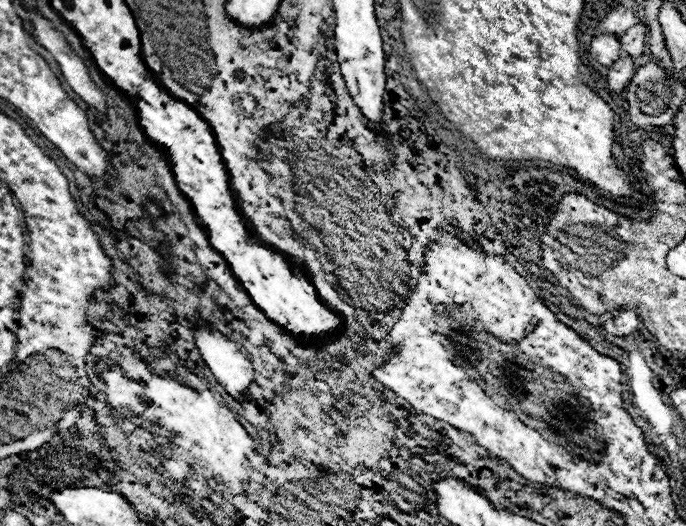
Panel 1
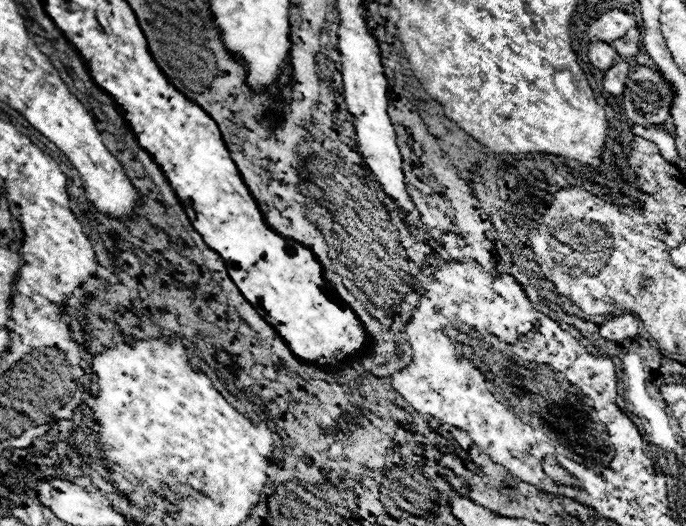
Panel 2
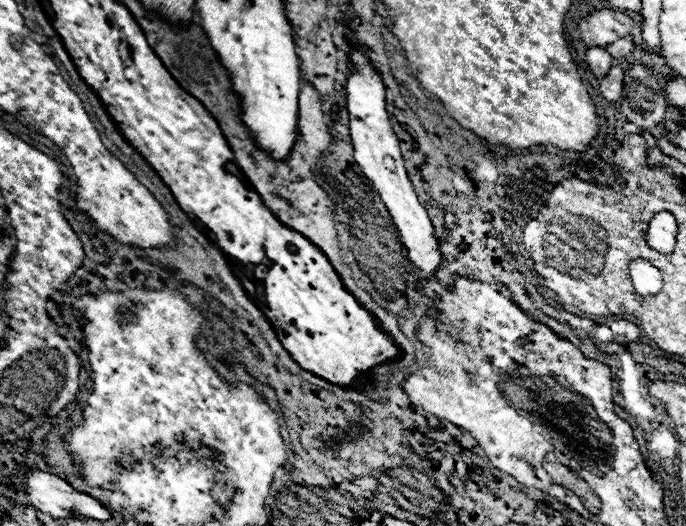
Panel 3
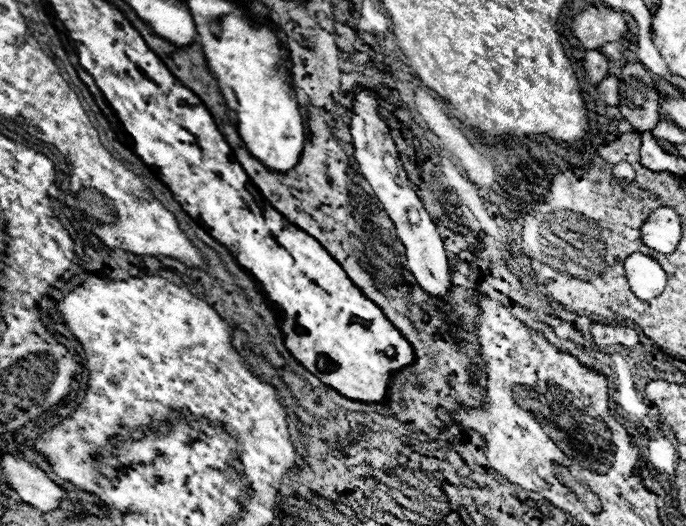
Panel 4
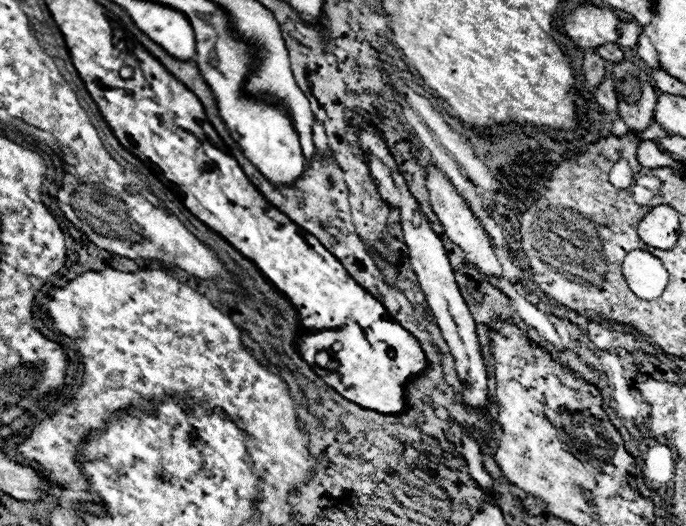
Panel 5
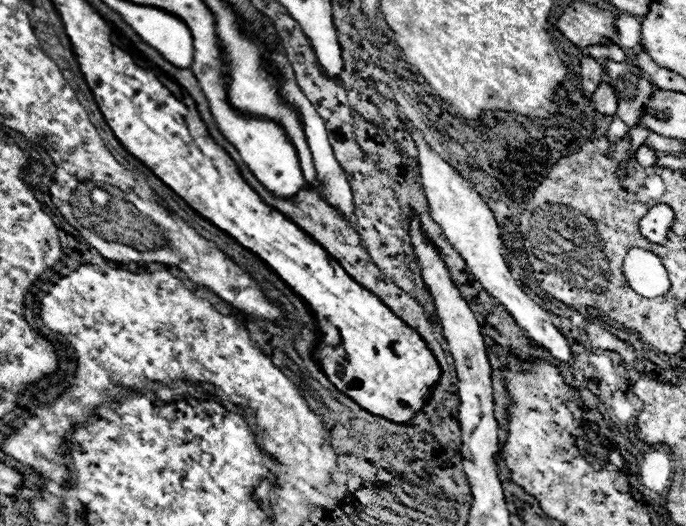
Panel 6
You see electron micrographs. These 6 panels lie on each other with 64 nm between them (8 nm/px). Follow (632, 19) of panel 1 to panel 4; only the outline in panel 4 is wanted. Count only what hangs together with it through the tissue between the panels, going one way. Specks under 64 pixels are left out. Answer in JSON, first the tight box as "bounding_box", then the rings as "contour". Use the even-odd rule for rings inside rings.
{"bounding_box":[570,6,626,50],"contour":[[[590,6],[572,18],[570,30],[586,50],[596,50],[606,42],[620,42],[626,34],[626,20],[612,8],[600,12]]]}

